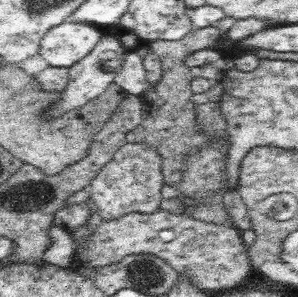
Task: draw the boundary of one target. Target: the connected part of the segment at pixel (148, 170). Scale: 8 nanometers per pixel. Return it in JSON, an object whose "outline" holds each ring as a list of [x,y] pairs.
{"outline":[[[152,146],[120,147],[112,161],[108,161],[87,189],[95,203],[97,214],[108,221],[128,213],[154,213],[163,200],[160,189],[164,185],[161,156]]]}

